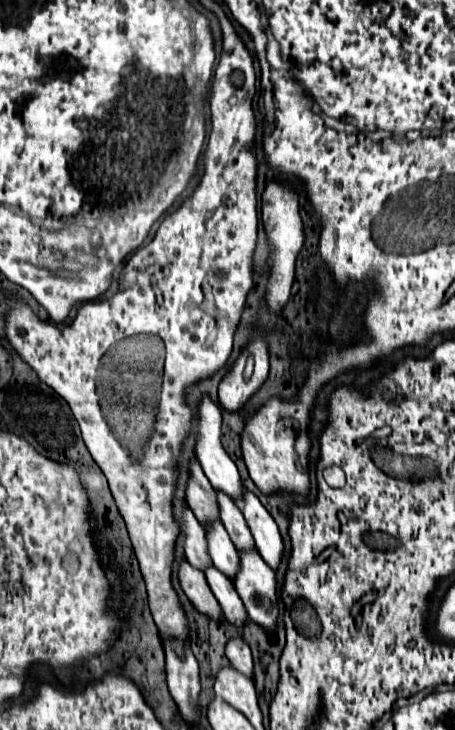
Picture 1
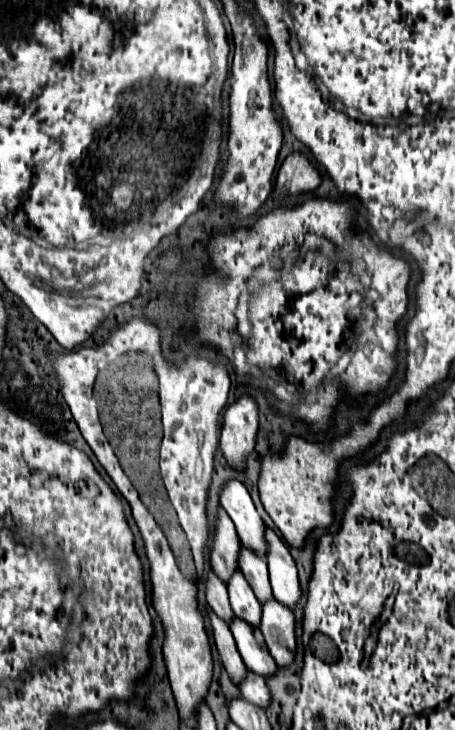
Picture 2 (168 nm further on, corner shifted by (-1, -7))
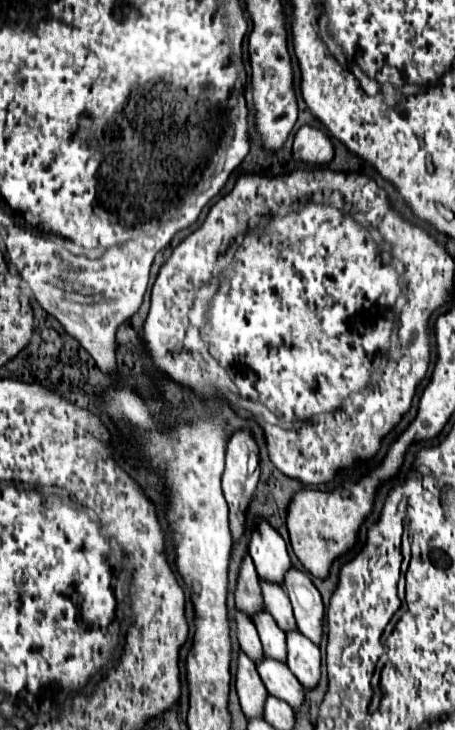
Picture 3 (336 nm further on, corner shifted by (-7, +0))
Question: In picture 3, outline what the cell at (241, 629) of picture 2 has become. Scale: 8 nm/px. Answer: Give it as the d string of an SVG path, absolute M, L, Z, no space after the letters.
M262 655L262 659L256 663L256 669L270 695L286 701L292 709L298 709L298 705L302 705L304 687L300 685L300 681L294 677L286 663Z

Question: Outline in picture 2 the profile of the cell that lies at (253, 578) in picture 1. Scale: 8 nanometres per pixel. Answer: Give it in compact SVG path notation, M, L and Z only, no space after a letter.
M276 600L262 604L260 630L266 638L268 650L278 662L278 666L288 668L296 656L296 626L294 614Z

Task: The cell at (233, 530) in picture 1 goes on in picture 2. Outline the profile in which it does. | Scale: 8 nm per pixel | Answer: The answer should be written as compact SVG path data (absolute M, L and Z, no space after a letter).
M246 548L240 550L240 570L244 572L246 580L252 584L252 590L256 592L256 598L260 602L272 598L272 588L268 580L268 568L266 560Z

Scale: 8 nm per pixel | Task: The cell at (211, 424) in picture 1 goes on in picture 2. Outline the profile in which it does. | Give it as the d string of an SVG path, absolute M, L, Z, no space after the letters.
M238 480L226 482L226 486L220 490L220 504L232 518L236 532L242 540L242 546L258 556L266 556L268 554L268 544L264 540L266 524L256 512L246 486Z

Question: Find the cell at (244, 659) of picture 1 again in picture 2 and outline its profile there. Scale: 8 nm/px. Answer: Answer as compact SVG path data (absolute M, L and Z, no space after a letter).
M248 672L244 684L240 684L240 694L244 700L260 706L260 708L268 708L268 700L270 700L270 692L266 686L266 680L260 676L254 676L252 672Z

